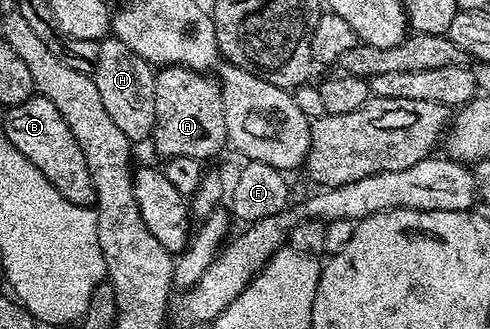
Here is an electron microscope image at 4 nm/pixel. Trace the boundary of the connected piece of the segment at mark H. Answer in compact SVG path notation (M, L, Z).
M109 36L100 42L98 48L98 64L94 68L92 78L96 81L98 93L102 96L102 105L106 108L110 120L118 124L118 129L128 137L128 141L133 144L139 144L140 141L151 139L152 129L156 121L154 120L154 80L156 79L156 70L152 63L147 62L138 52L126 48L122 40L114 36Z

